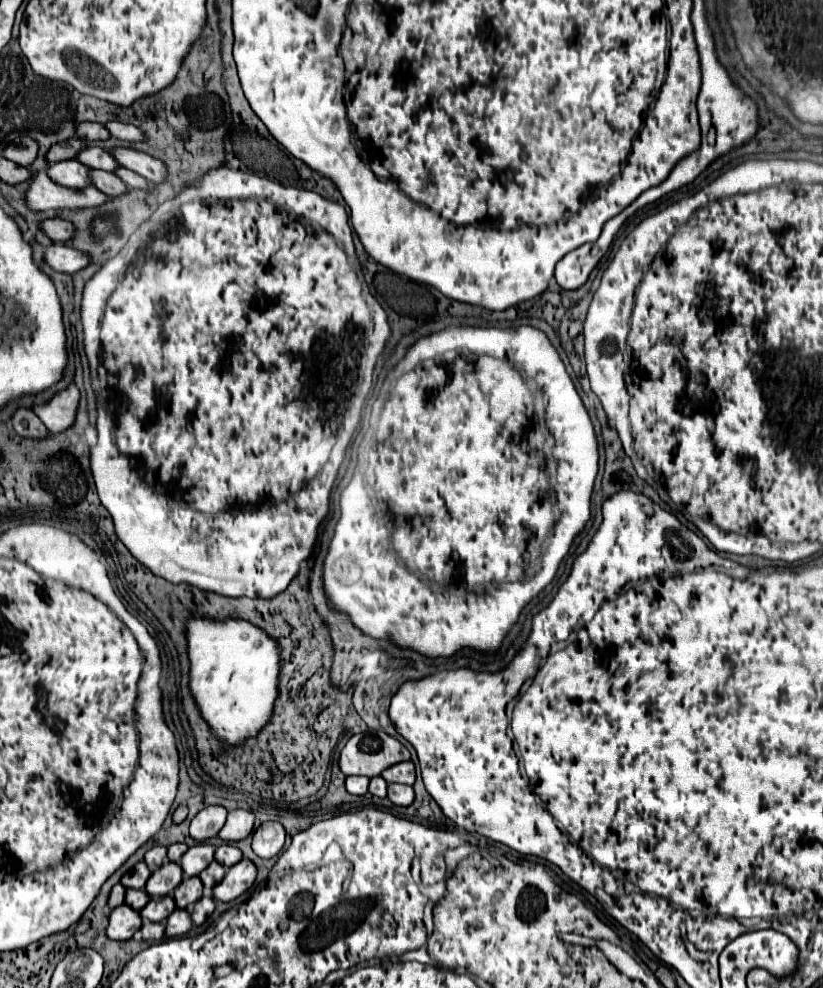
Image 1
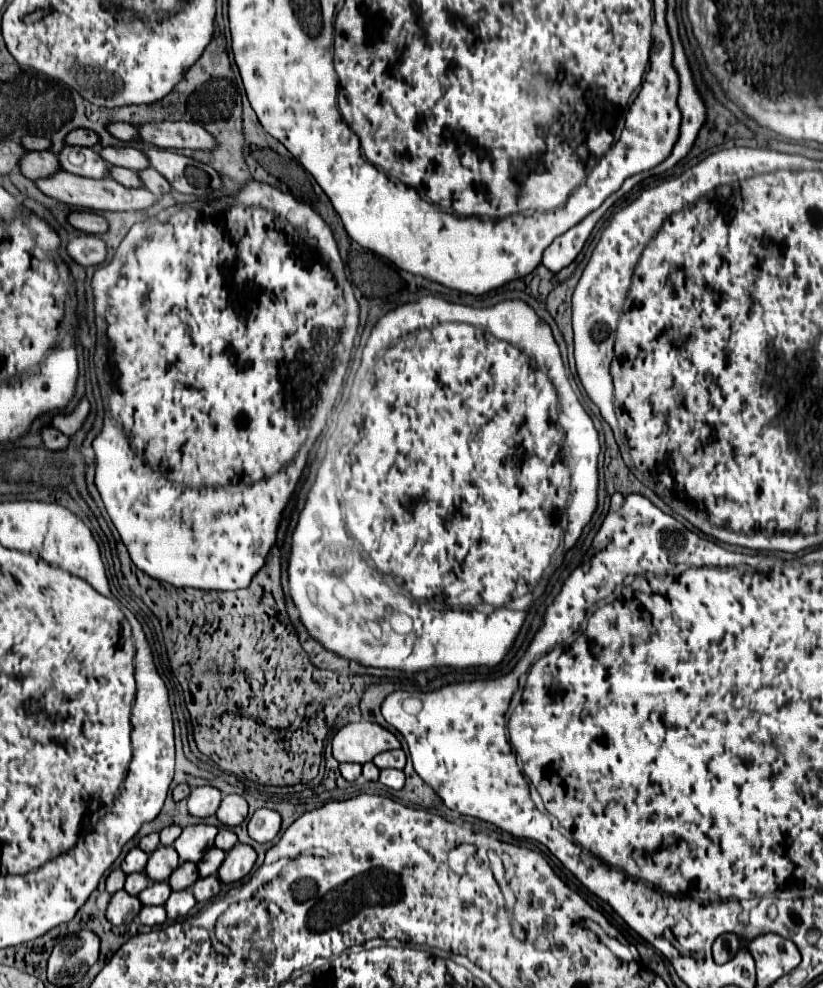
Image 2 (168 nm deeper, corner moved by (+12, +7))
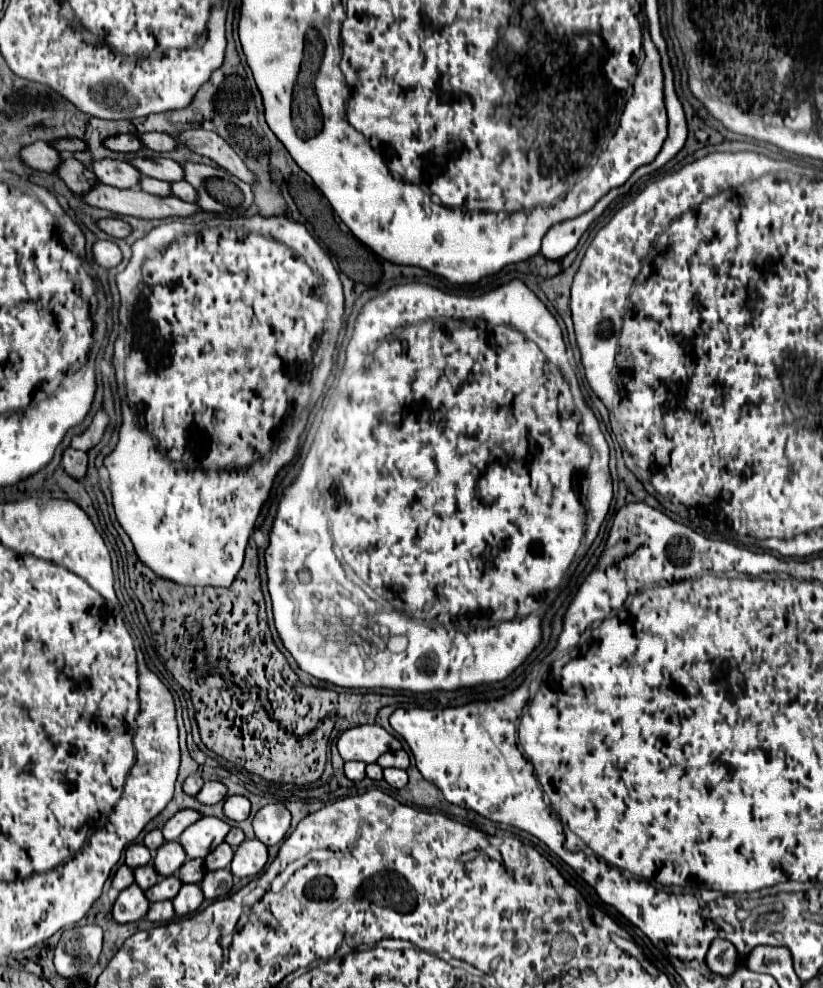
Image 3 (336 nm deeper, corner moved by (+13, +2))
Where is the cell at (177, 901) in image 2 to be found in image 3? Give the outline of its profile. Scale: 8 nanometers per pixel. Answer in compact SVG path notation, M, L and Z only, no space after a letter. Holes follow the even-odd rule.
M184 884L180 892L176 894L176 898L172 900L176 916L186 916L186 914L196 912L202 902L204 902L204 896L198 884Z

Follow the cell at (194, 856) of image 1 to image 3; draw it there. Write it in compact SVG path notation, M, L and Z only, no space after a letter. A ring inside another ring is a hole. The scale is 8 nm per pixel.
M200 818L178 838L188 858L206 858L228 834L230 826L218 818Z

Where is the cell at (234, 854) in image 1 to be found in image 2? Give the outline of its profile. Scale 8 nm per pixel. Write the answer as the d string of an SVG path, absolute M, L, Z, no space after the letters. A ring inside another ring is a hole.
M221 829L217 833L217 839L215 839L215 845L223 851L229 851L233 845L237 843L237 835L231 831L231 829Z

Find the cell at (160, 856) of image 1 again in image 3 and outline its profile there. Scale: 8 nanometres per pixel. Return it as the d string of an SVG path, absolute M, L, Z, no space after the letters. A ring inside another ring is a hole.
M152 830L152 832L148 832L146 836L144 836L144 846L154 854L156 850L158 850L158 846L164 842L164 836L162 836L162 832L160 830Z

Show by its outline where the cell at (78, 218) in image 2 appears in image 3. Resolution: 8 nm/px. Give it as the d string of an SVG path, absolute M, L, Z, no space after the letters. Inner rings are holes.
M102 218L96 224L102 232L106 232L108 236L114 236L114 238L126 238L130 234L130 226L126 222L122 222L120 218Z

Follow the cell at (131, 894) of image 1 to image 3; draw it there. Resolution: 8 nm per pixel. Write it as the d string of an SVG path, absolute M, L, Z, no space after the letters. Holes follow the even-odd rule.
M148 864L148 866L136 868L136 870L134 870L134 878L136 878L136 884L138 884L142 890L148 890L148 888L152 888L152 886L156 884L158 874L156 874L154 866Z

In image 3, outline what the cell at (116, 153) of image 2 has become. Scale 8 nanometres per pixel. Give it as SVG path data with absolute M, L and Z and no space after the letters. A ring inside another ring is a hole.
M156 156L156 158L132 158L128 160L140 174L156 178L156 180L166 180L166 182L176 182L182 180L182 168L178 162Z

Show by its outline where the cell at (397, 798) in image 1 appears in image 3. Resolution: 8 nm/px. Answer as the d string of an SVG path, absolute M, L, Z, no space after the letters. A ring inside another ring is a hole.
M386 768L386 770L384 770L384 780L386 780L392 788L404 788L406 782L408 782L408 774L406 774L406 770Z

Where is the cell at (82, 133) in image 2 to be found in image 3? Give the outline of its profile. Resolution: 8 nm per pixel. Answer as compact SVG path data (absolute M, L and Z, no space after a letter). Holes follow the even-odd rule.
M118 134L118 136L110 136L102 142L106 148L114 150L114 152L136 152L142 148L140 140L136 138L136 134Z

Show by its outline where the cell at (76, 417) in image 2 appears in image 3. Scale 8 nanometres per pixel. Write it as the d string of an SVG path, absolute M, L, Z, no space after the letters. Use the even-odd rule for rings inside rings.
M98 410L98 412L94 414L94 418L92 418L92 424L90 424L84 432L80 432L80 434L72 436L70 446L72 446L72 448L76 448L76 450L82 450L82 452L88 452L92 446L96 446L96 444L100 442L100 438L102 438L102 434L104 434L106 424L108 424L106 414L104 414L102 410Z

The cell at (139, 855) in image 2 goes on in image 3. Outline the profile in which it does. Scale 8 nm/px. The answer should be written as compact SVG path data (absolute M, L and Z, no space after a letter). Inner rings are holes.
M132 844L128 850L126 850L126 864L134 870L134 868L140 868L140 866L146 866L150 862L150 852L144 844Z

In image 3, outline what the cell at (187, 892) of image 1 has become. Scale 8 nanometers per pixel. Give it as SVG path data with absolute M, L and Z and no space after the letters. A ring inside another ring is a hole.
M186 860L176 876L180 878L182 884L200 884L204 874L206 874L204 860Z

